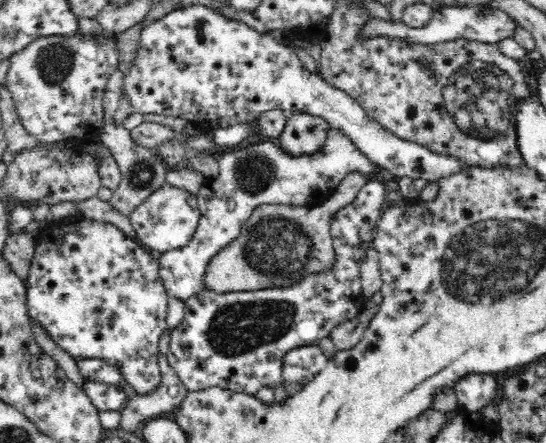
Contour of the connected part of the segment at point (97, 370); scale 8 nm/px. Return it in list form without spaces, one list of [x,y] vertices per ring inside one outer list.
[[[76,359],[75,363],[85,380],[116,386],[122,389],[128,398],[137,394],[121,375],[120,369],[106,359]]]

